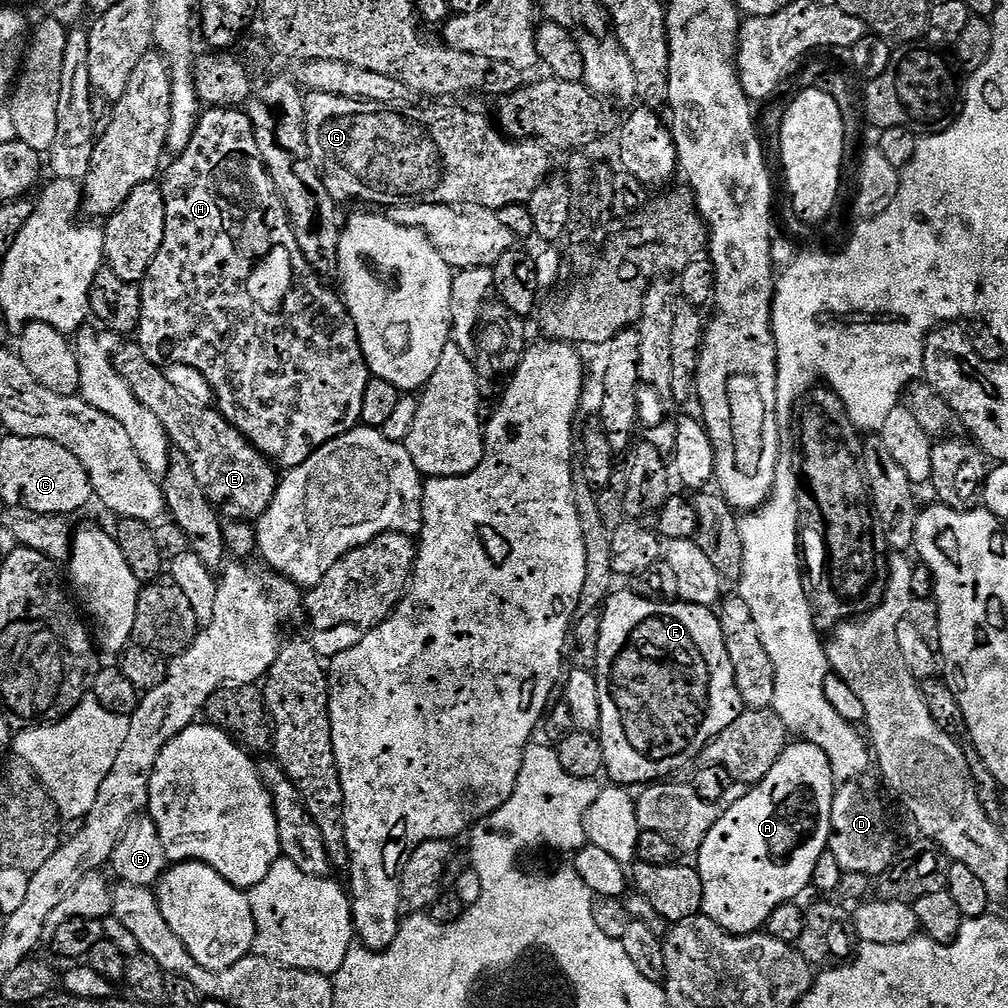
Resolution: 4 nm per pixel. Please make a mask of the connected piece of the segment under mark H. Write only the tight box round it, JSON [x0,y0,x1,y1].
[138,108,370,470]

